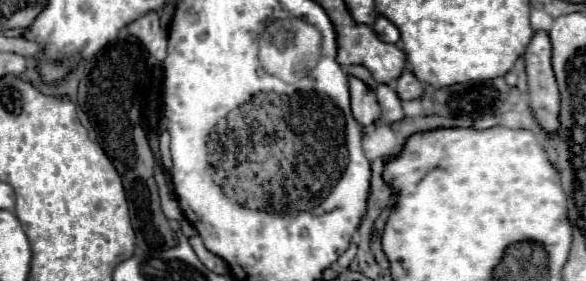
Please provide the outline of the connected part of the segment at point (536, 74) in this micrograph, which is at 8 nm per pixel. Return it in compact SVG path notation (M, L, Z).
M536 31L524 53L524 65L528 75L530 107L540 125L548 133L558 129L558 85L552 71L552 43L546 31Z

